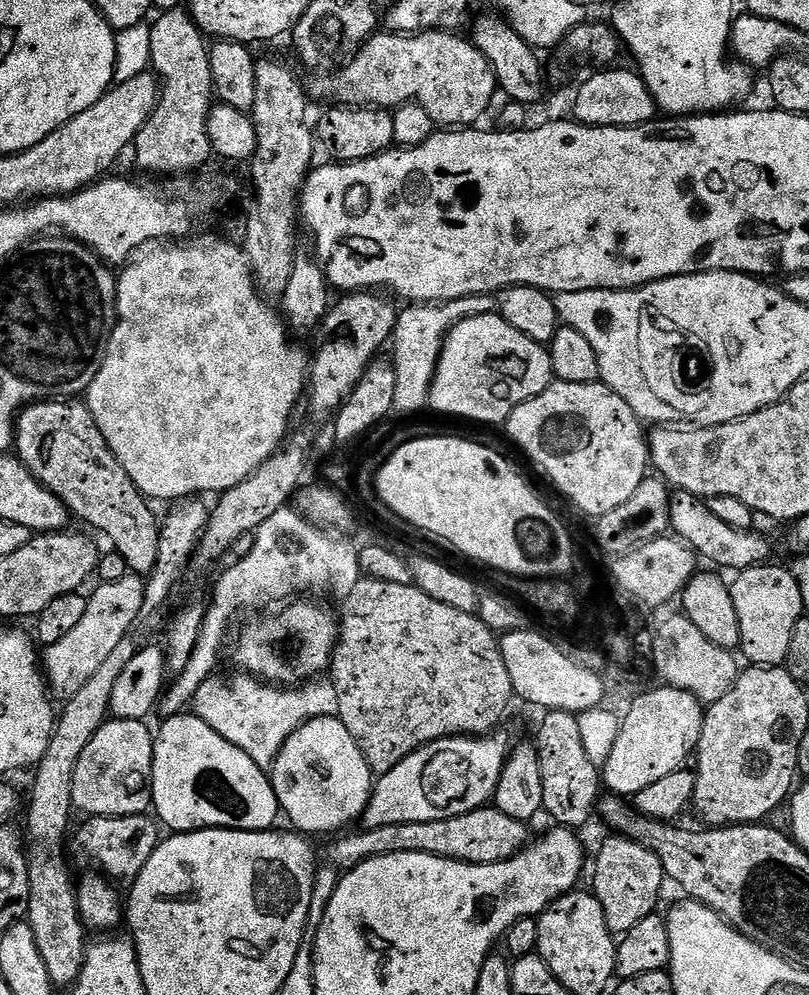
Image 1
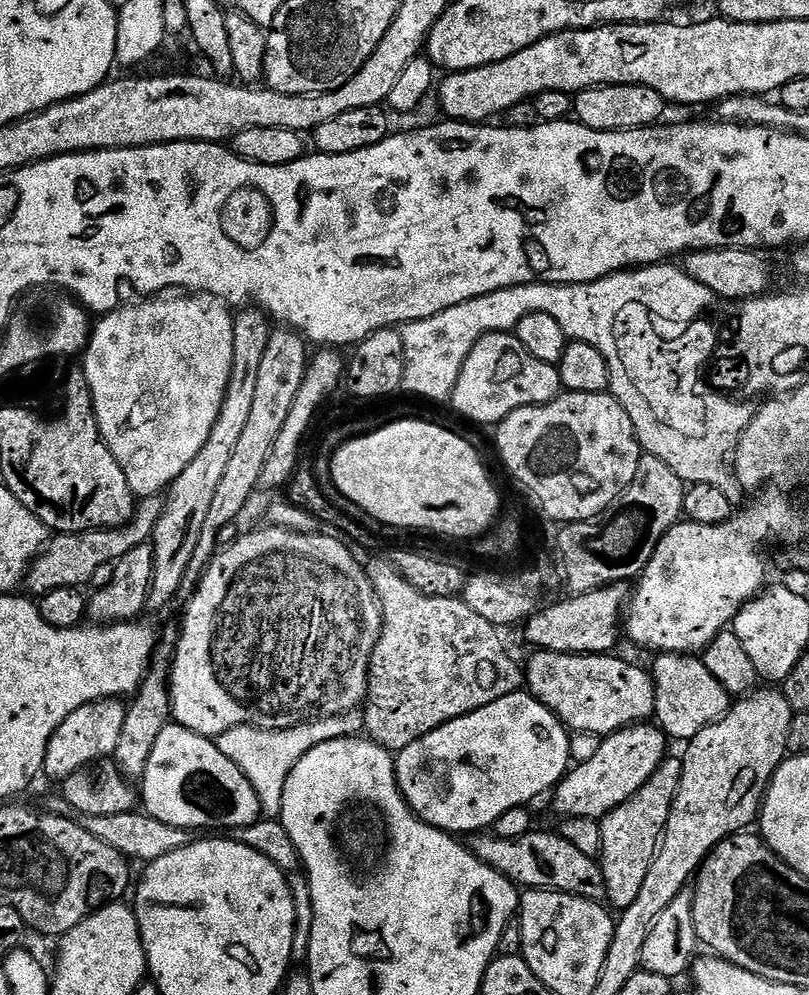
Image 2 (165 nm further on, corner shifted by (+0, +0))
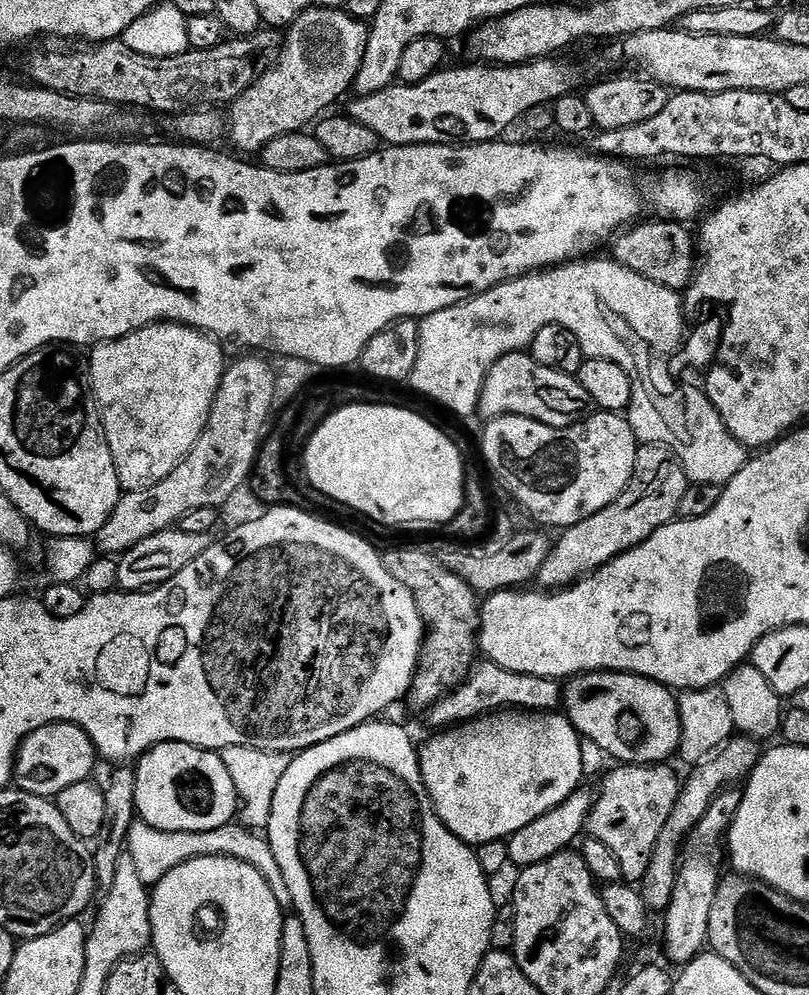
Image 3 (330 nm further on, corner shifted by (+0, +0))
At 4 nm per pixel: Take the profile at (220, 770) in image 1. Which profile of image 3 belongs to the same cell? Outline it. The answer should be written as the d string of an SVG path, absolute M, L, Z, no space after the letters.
M167 740L164 744L155 744L140 757L136 770L136 810L139 819L163 832L205 832L218 830L218 826L233 823L238 816L238 801L234 790L234 781L226 771L226 762L222 762L219 751L207 748L195 748L183 742Z

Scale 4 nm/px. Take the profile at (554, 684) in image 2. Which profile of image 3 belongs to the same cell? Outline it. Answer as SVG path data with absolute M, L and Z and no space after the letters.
M586 672L582 676L571 677L571 679L563 685L562 694L568 721L574 725L581 737L594 738L594 742L598 742L598 746L602 746L604 753L613 761L619 762L620 764L663 764L671 761L671 756L675 757L677 753L679 753L680 735L682 734L682 726L680 725L680 706L677 697L674 695L673 689L658 683L657 680L651 680L645 676L636 676L633 672Z

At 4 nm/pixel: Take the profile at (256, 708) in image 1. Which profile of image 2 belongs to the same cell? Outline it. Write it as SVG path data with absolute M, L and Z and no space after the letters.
M360 710L343 712L337 716L323 716L306 724L293 728L251 728L248 724L239 724L222 735L215 737L218 750L250 778L250 786L258 794L260 811L265 817L279 817L282 810L282 794L286 786L286 778L290 778L290 770L302 762L302 758L311 748L322 742L345 740L348 736L359 737L364 732L364 713Z

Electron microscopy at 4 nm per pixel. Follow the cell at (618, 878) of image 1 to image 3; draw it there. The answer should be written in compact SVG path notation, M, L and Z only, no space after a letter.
M667 763L620 764L599 781L600 796L598 792L593 799L586 832L591 839L607 846L614 853L614 858L618 858L625 881L639 882L646 870L650 870L650 858L654 858L658 834L662 834L662 826L666 826L670 810L674 810L680 797L681 777L676 777L675 770L668 767L672 766Z

